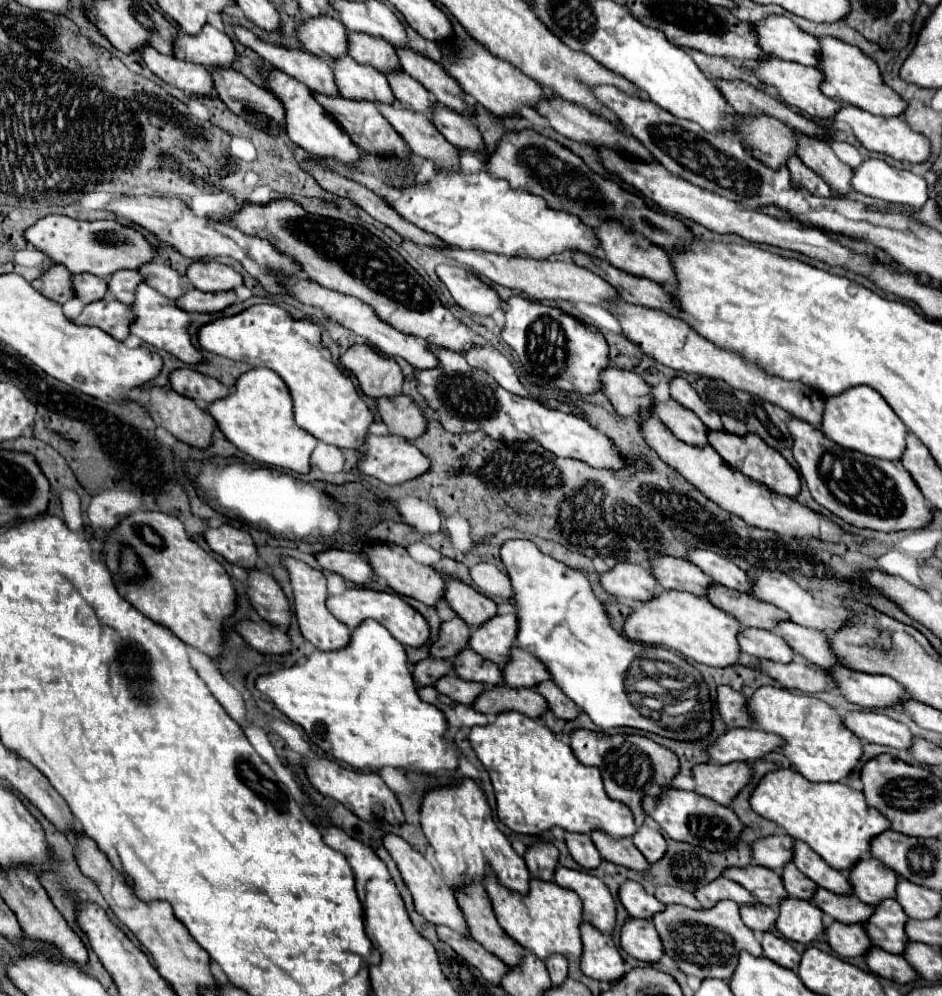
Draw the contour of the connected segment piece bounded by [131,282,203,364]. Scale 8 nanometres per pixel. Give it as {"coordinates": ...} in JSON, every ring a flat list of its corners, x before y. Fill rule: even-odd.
{"coordinates":[[139,284,137,292,135,292,135,302,131,304,131,310,135,314,135,320,131,322,131,334,139,336,143,342,167,350,169,354,177,356,179,360,187,362,187,364,195,364,201,362,201,354,195,350,195,346,191,344,191,338,187,334,187,324,189,324,189,316,187,312,183,312,181,308,177,308,173,304,173,300,165,298,163,294,151,290,147,284]]}

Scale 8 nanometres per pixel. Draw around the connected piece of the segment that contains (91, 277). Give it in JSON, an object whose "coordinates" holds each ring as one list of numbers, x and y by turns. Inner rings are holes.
{"coordinates":[[87,272,75,274,71,284,73,284,75,298,79,298,83,304,91,304,107,296,107,280,95,274,87,274]]}

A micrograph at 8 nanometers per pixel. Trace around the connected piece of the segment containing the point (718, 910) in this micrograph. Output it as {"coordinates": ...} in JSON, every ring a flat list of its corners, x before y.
{"coordinates":[[719,900,719,904,709,910,693,910,681,904,669,904,651,920,659,932,665,954,675,960,681,972,685,972,687,976,697,976,699,980,729,980,737,966,741,950,747,950,753,956,763,954,753,930,749,930,739,918,739,904,731,900]]}

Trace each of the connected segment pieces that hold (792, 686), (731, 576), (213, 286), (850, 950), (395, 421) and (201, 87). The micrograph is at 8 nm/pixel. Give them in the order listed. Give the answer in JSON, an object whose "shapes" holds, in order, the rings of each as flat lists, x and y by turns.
{"shapes":[[[795,654,795,660,791,664,775,664,773,660,757,660,751,664,753,668,761,670,769,678,777,680,781,686,789,690,801,690,801,692,821,692,821,690,835,690,835,682,823,668,817,664,811,664,803,656]],[[691,548,687,552,687,560,699,566,717,584,723,584,727,588,735,588,741,592,751,592,751,578,731,560,709,550,701,550,701,548]],[[193,262,187,268,187,278,191,284,203,292,217,292,217,290,231,290,243,282,243,278,229,266,219,262]],[[833,922,825,928,825,938,829,942,829,946,841,954,843,958,851,958,851,956,863,956,871,942,863,930,861,924,839,924]],[[403,394,393,398,379,398,377,412,391,434,397,434,407,440,419,438,427,428,425,418,421,416,417,404]],[[147,46,141,52,147,68,159,76,163,82,195,96,215,96,215,84,211,80,211,72,203,66,189,64,183,60,177,60,173,56,165,56,155,52,155,48]]]}

